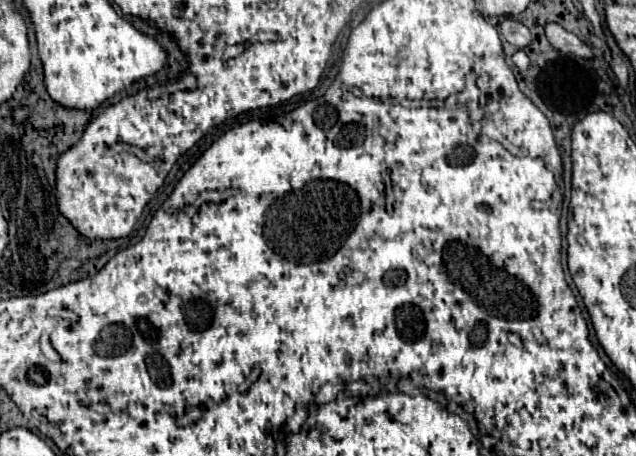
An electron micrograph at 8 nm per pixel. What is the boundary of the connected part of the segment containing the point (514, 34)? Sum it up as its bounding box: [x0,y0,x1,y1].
[500,19,532,49]

